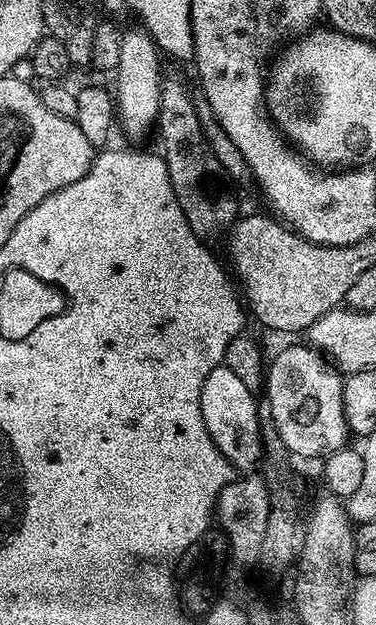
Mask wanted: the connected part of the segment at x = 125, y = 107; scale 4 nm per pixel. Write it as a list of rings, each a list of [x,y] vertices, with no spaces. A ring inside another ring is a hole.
[[[135,25],[121,32],[119,63],[112,72],[116,104],[116,123],[130,139],[138,139],[145,131],[153,132],[158,121],[160,85],[163,80],[162,63],[158,60],[160,50],[152,36],[141,26]]]

